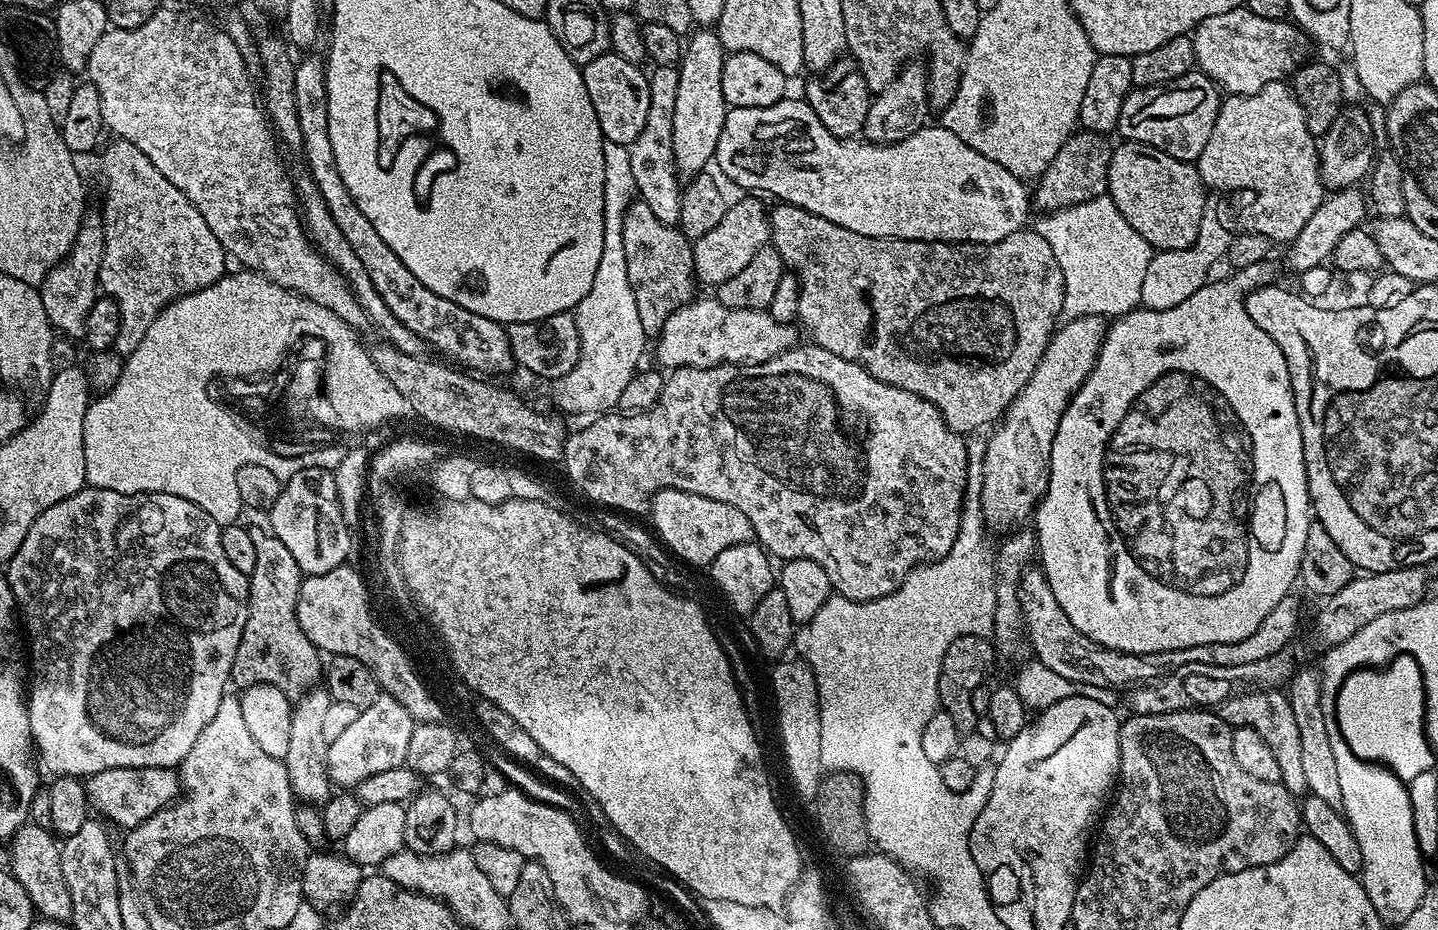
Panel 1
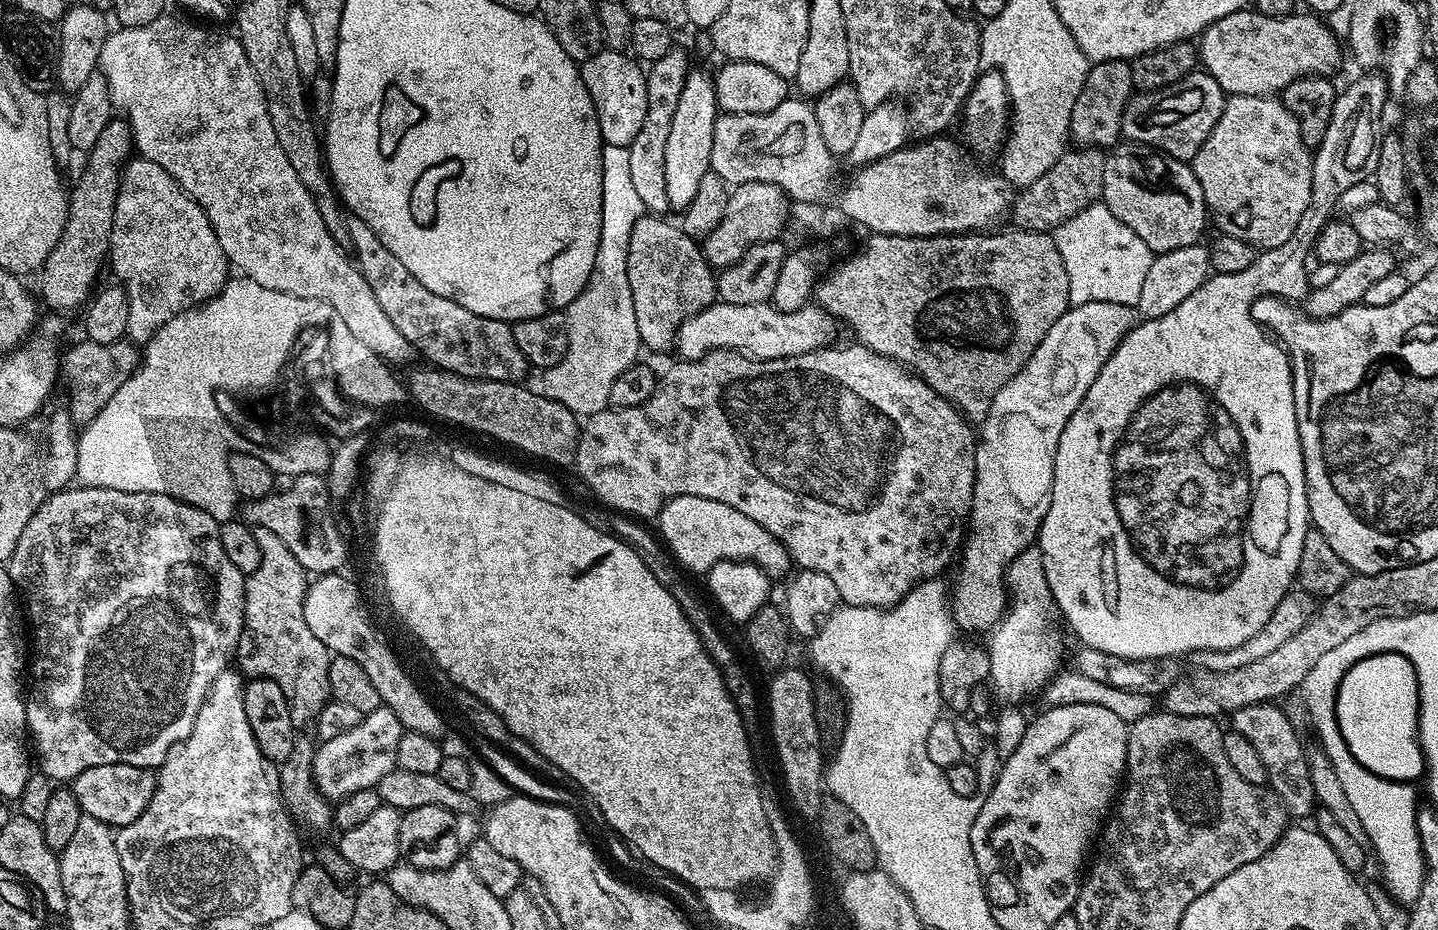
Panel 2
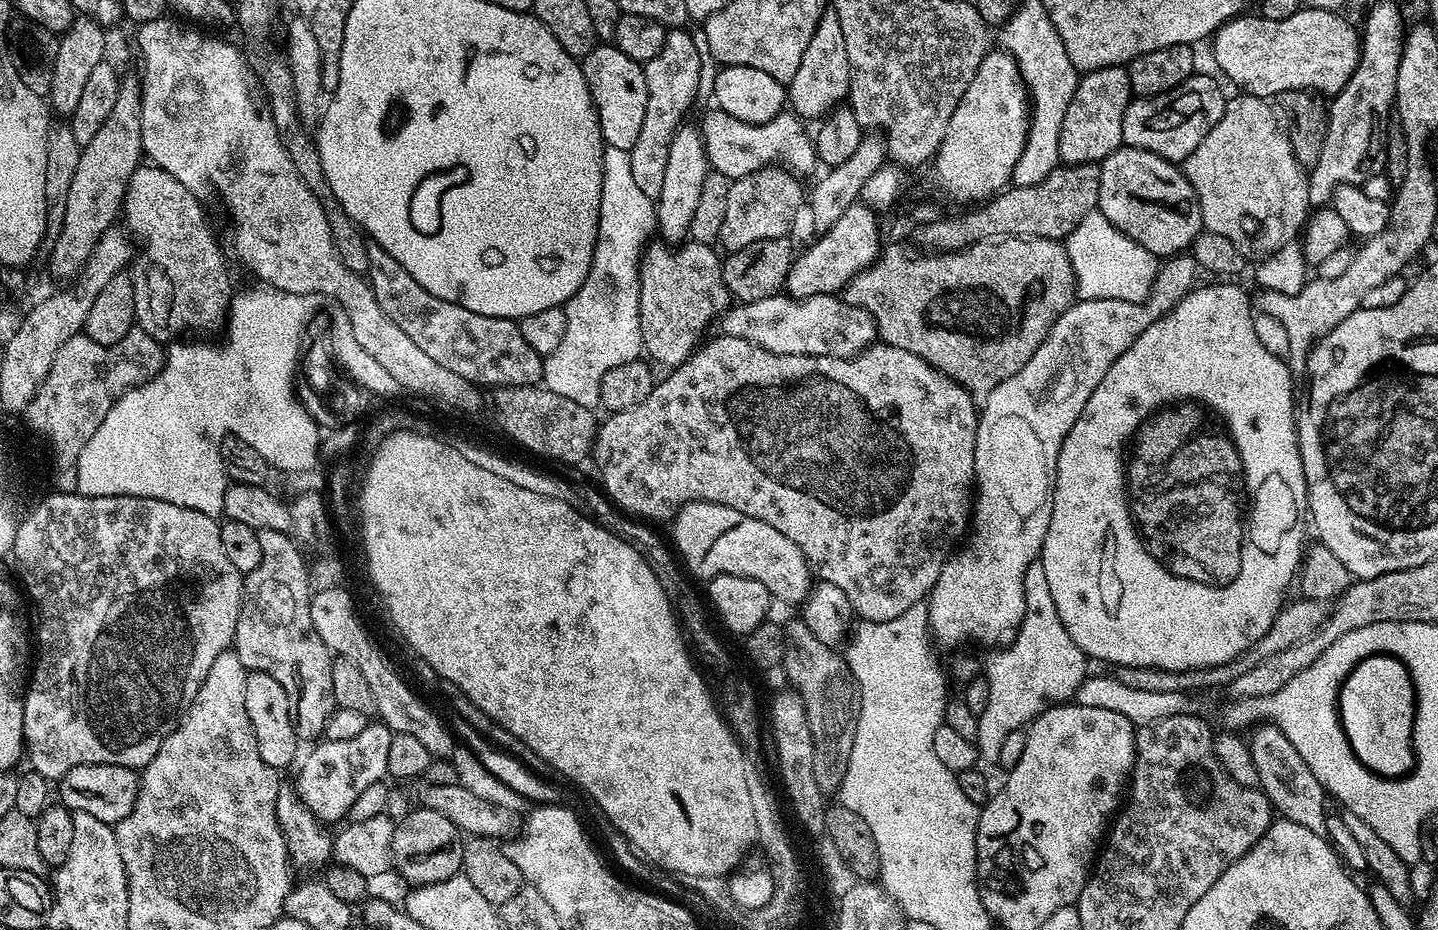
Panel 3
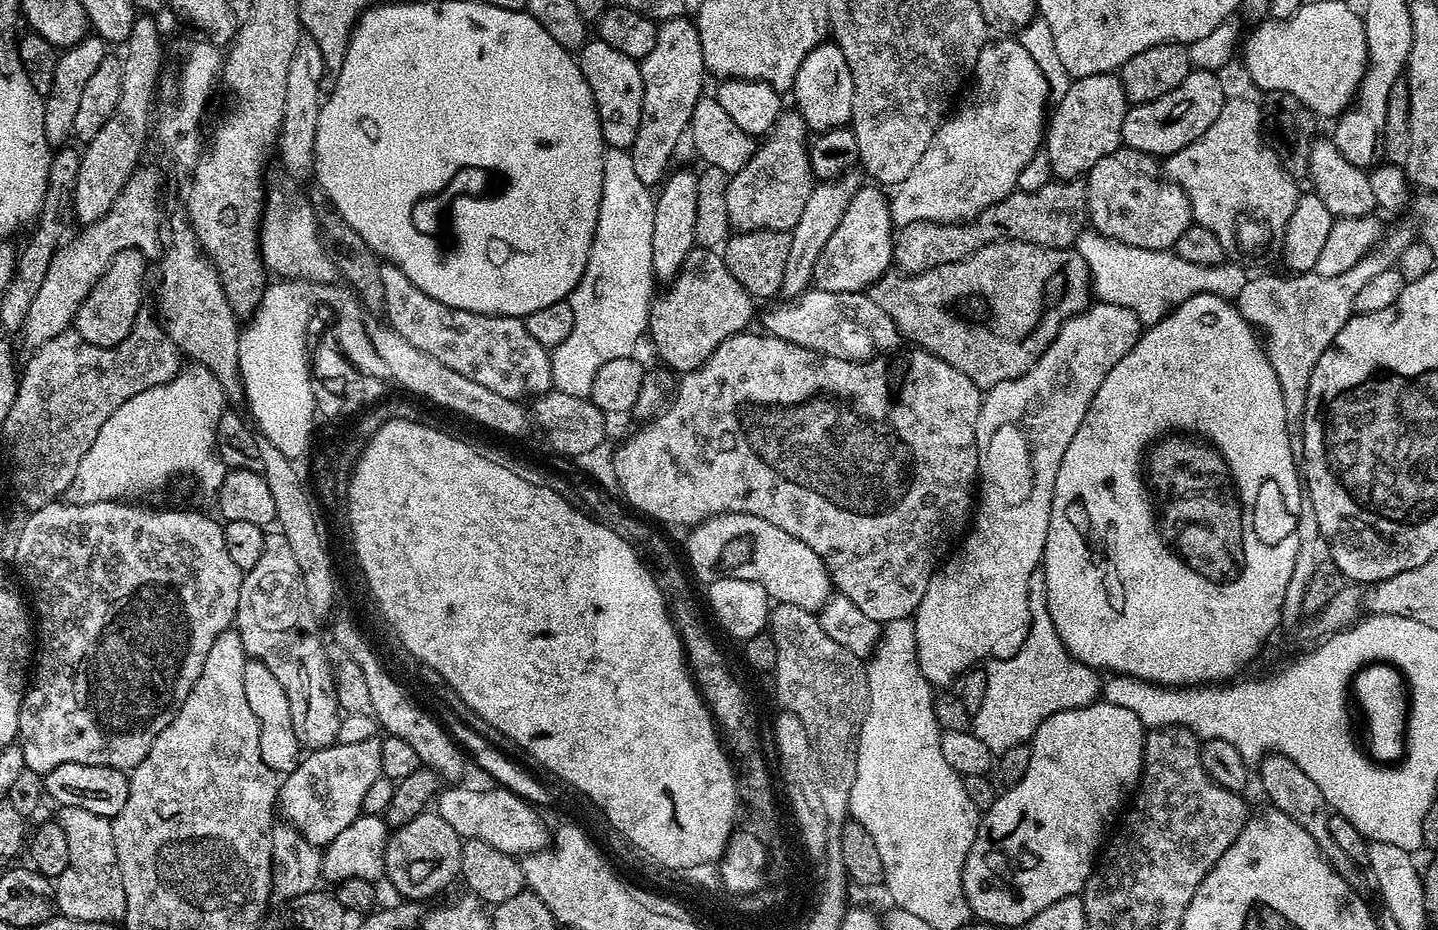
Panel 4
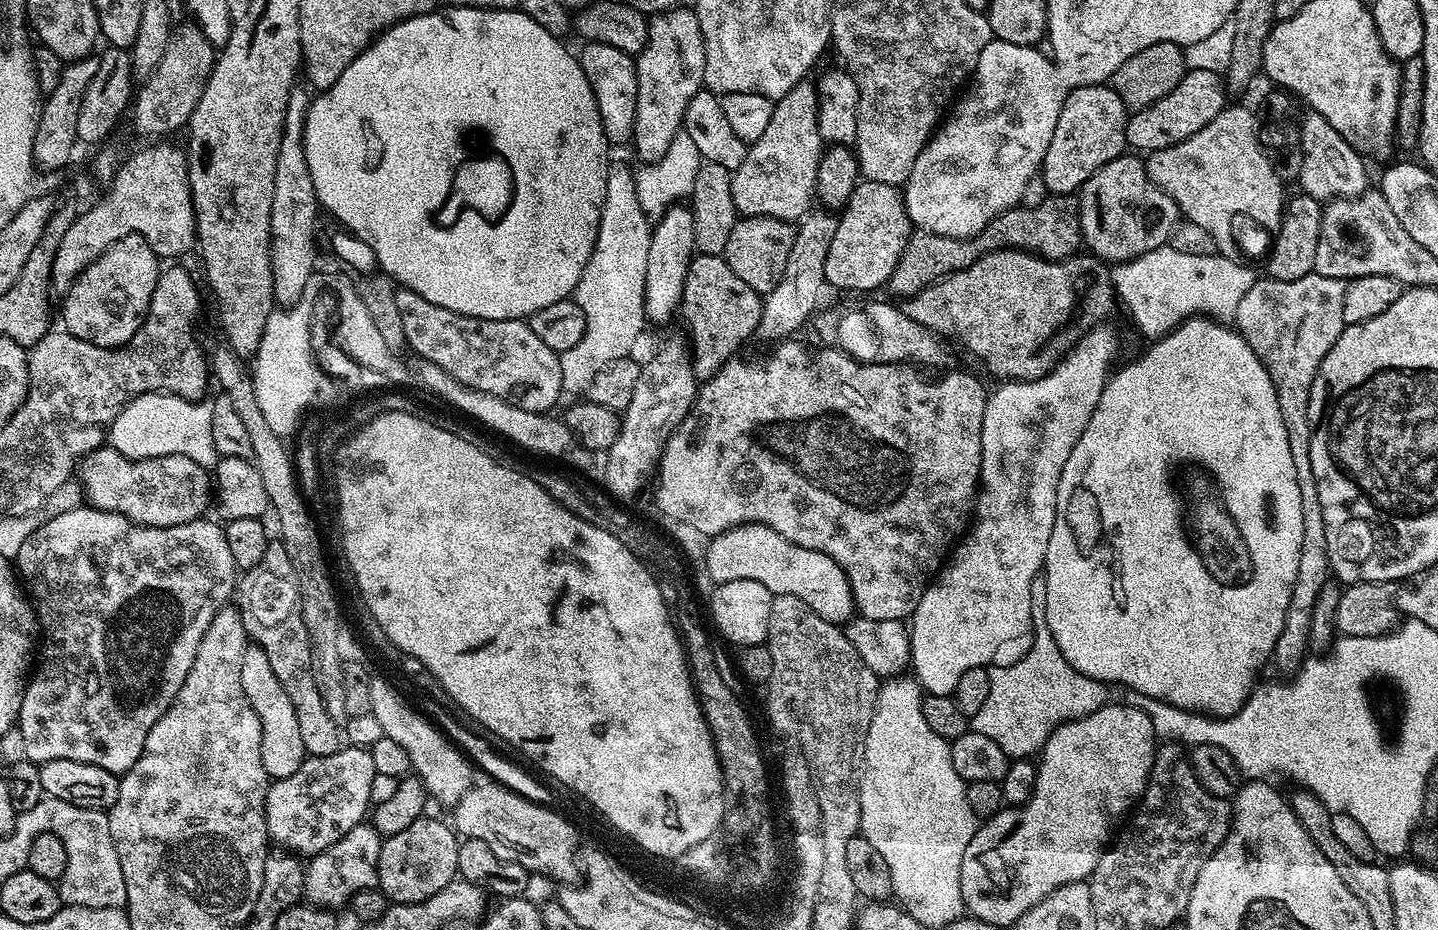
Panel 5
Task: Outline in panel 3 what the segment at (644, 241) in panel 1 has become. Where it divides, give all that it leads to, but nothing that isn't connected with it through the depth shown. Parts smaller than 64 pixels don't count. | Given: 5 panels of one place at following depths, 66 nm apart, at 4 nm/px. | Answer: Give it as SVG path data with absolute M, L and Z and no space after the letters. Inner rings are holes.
M652 242L645 247L640 265L638 314L640 342L649 361L657 360L668 370L687 362L701 343L700 335L711 324L713 327L733 303L724 281L724 265L715 251L711 244L695 242L684 242L679 247Z

